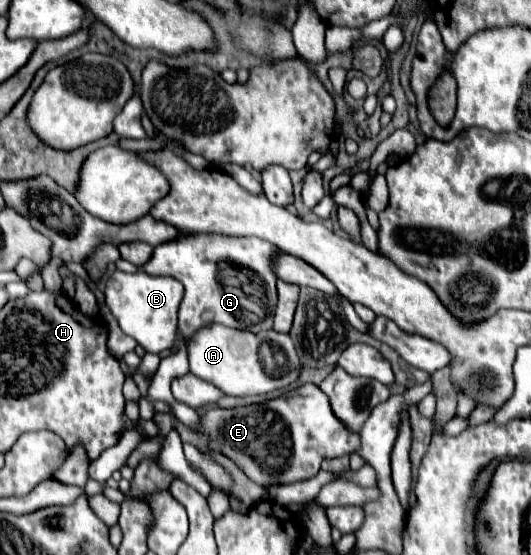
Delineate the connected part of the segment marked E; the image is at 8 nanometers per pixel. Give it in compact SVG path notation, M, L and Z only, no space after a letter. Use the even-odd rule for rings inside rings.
M305 384L289 396L245 408L209 408L199 416L199 434L207 436L207 446L233 460L255 484L269 488L293 484L315 476L325 458L351 454L359 448L359 436L349 432L331 412L327 396L315 386ZM253 462L267 476L255 478Z

